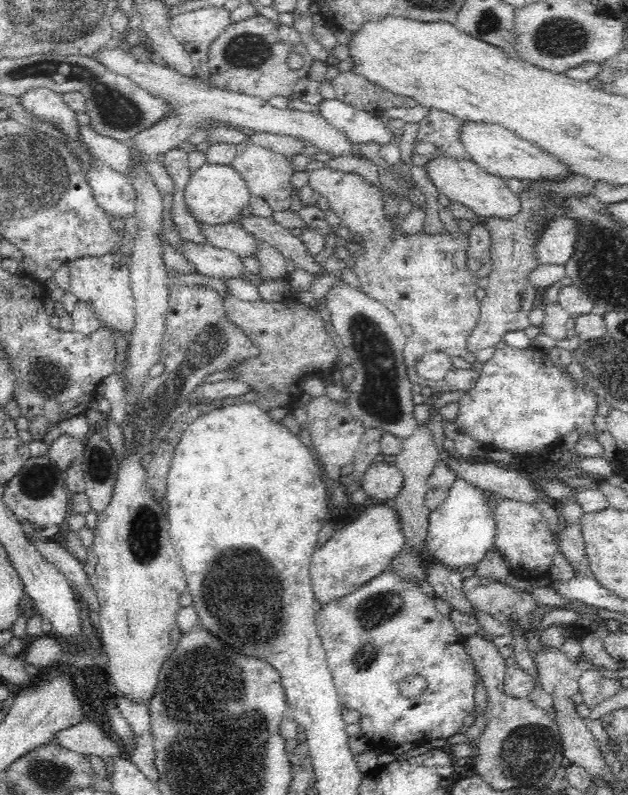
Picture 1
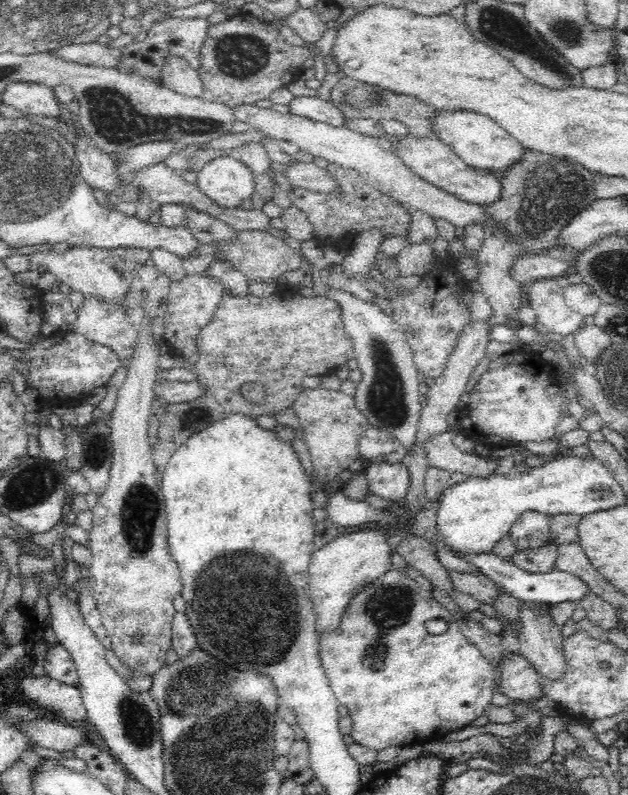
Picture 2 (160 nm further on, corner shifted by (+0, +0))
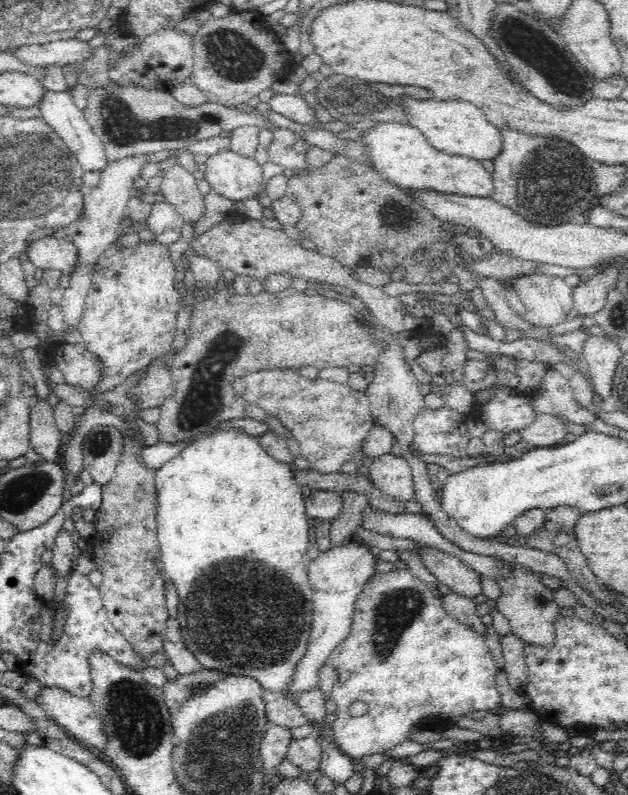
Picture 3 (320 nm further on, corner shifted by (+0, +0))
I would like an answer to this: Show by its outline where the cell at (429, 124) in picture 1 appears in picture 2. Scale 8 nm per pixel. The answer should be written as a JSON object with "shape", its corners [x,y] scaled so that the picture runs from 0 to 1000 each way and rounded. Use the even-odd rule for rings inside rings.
{"shape":[[[546,97],[525,113],[525,128],[540,136],[549,148],[561,151],[561,148],[594,148],[596,151],[635,151],[642,153],[650,161],[651,167],[662,174],[691,174],[693,166],[686,161],[688,146],[694,141],[693,136],[678,131],[664,121],[653,121],[643,118],[631,118],[615,111],[602,107],[583,106],[573,102],[559,102],[556,97]]]}

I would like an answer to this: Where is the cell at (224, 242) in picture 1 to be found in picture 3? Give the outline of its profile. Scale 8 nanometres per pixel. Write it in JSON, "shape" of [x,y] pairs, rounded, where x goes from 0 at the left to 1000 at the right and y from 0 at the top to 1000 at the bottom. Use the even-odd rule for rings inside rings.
{"shape":[[[280,192],[256,203],[260,214],[253,245],[274,257],[296,281],[312,281],[326,267],[325,249],[314,236],[314,220],[280,203]]]}

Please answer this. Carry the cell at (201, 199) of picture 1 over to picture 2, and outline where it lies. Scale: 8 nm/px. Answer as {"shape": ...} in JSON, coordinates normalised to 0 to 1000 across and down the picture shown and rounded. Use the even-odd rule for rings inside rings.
{"shape":[[[365,194],[326,206],[315,215],[312,231],[330,249],[360,263],[382,260],[406,242],[398,211]]]}

